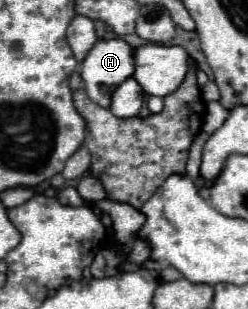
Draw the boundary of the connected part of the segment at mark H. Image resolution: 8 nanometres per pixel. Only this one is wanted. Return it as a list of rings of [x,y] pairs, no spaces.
[[[120,37],[98,41],[82,61],[84,89],[100,107],[110,107],[112,93],[128,77],[132,77],[132,47]]]

